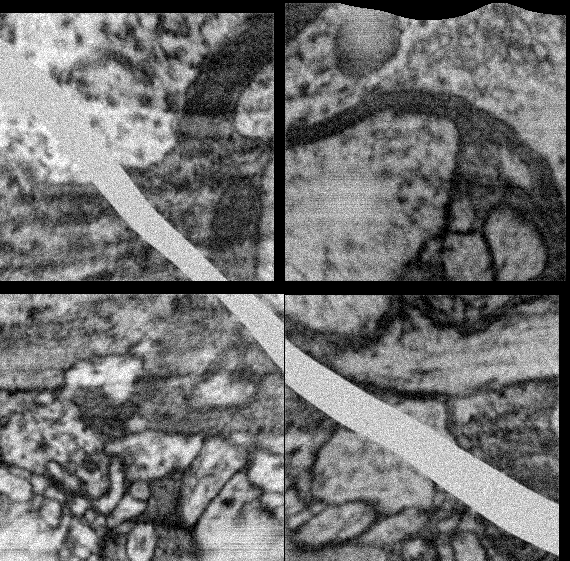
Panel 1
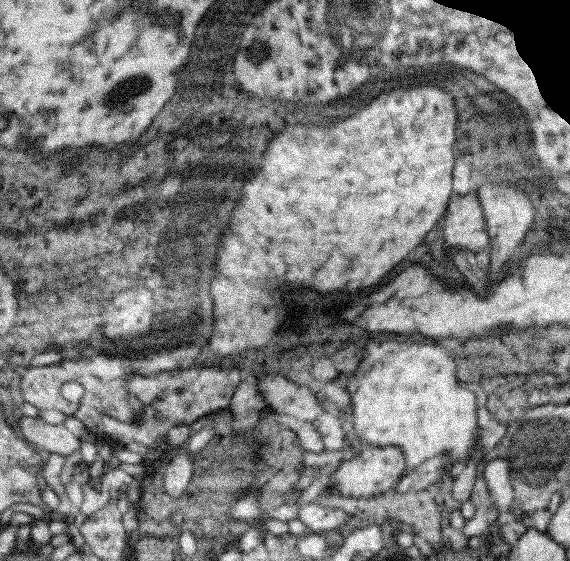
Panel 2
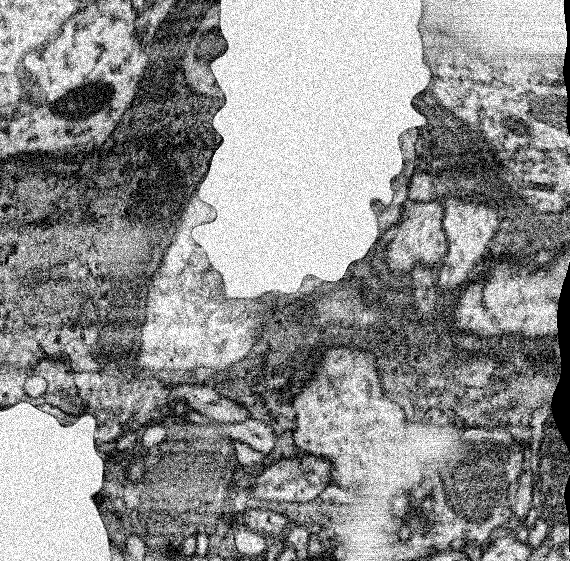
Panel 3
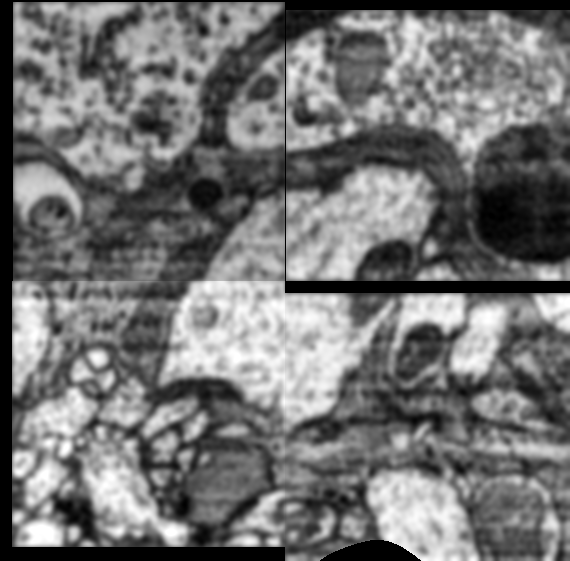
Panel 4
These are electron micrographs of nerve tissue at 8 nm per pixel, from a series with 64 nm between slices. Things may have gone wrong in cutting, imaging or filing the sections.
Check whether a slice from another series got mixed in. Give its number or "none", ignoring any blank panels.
none

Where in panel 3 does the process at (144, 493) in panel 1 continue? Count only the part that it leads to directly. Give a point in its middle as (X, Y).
(126, 442)

